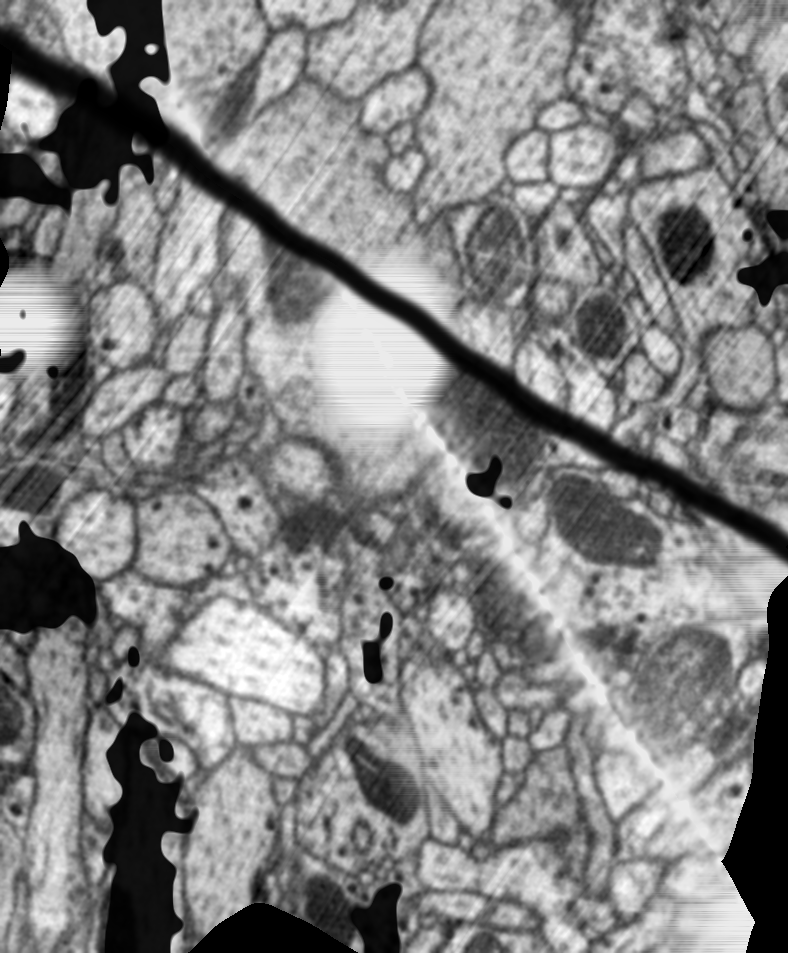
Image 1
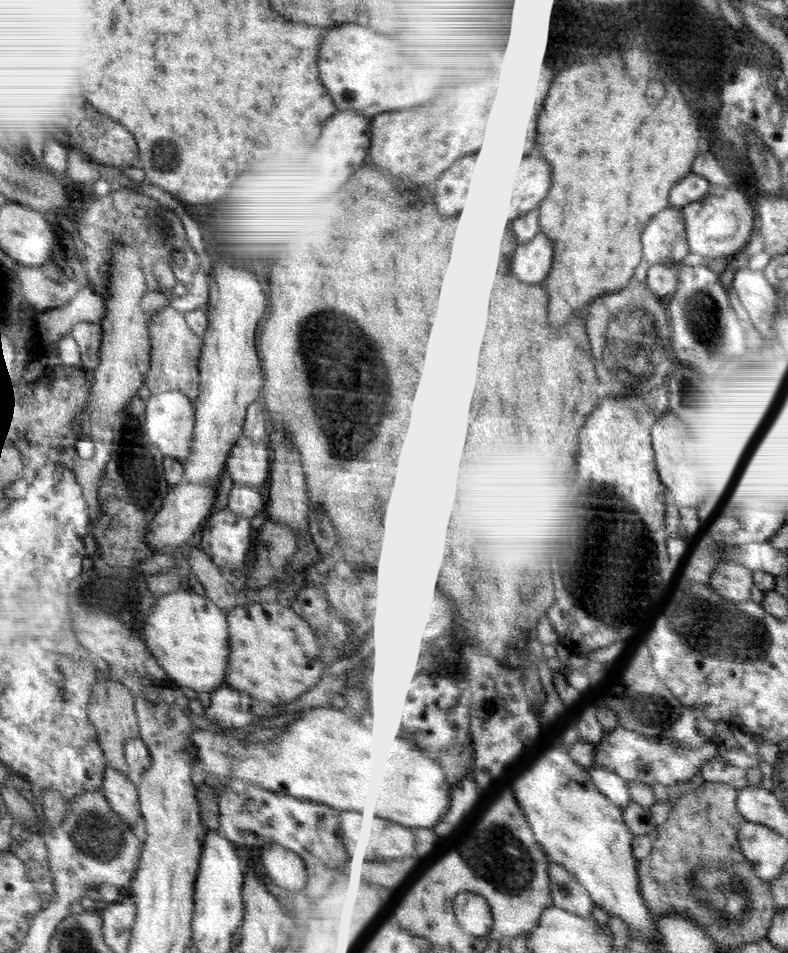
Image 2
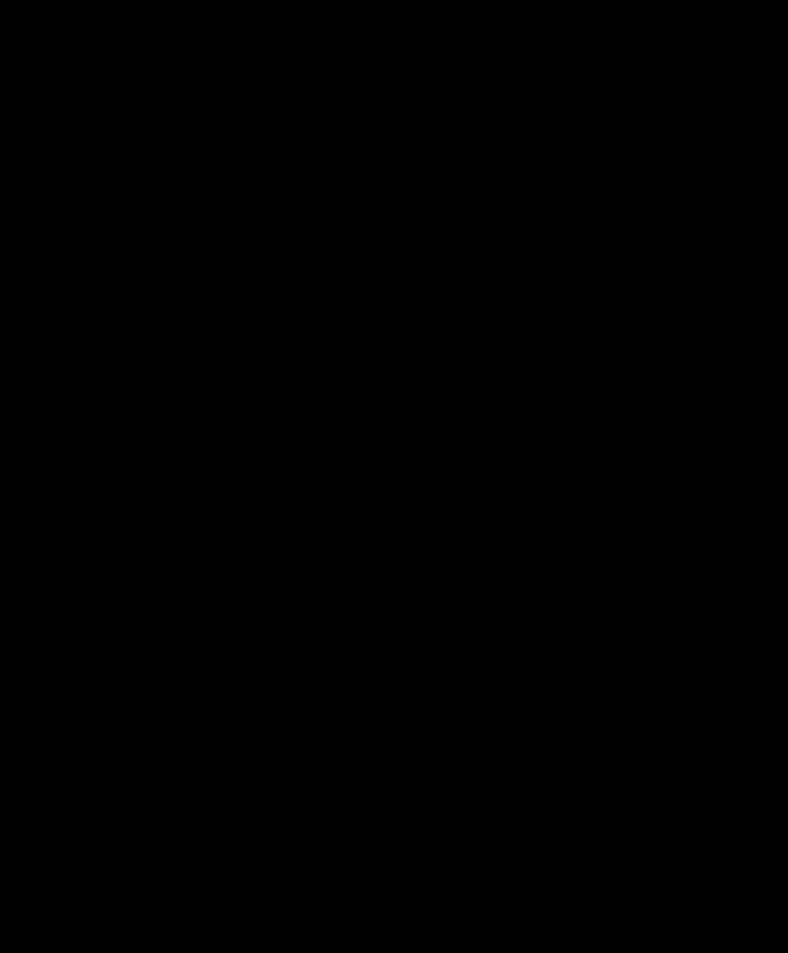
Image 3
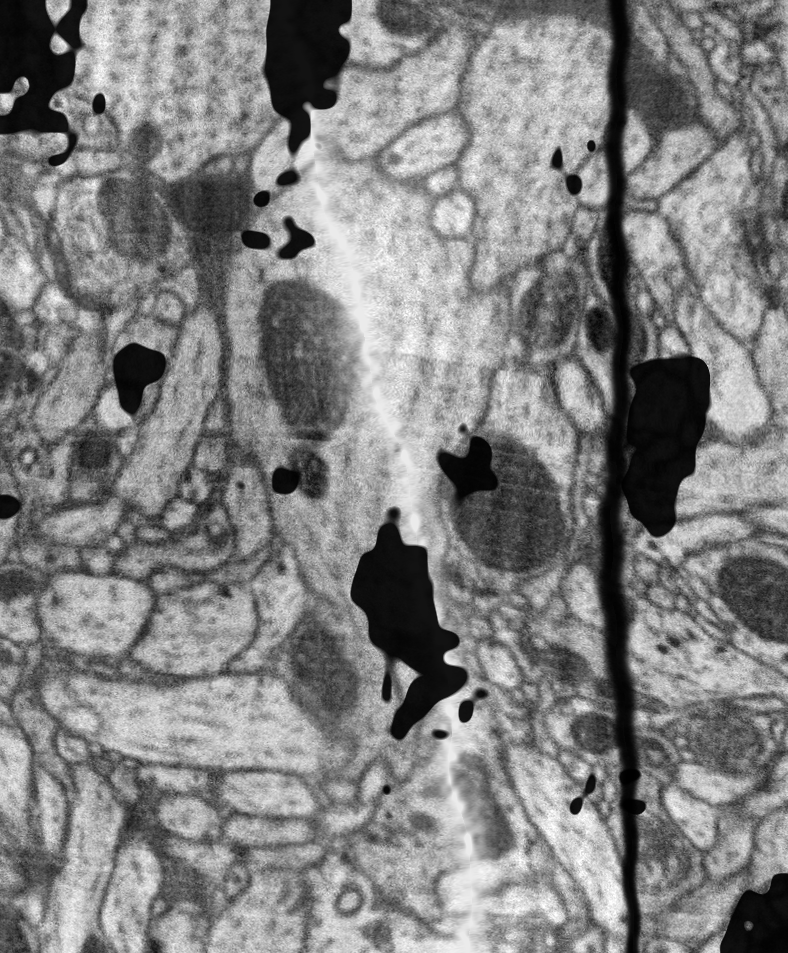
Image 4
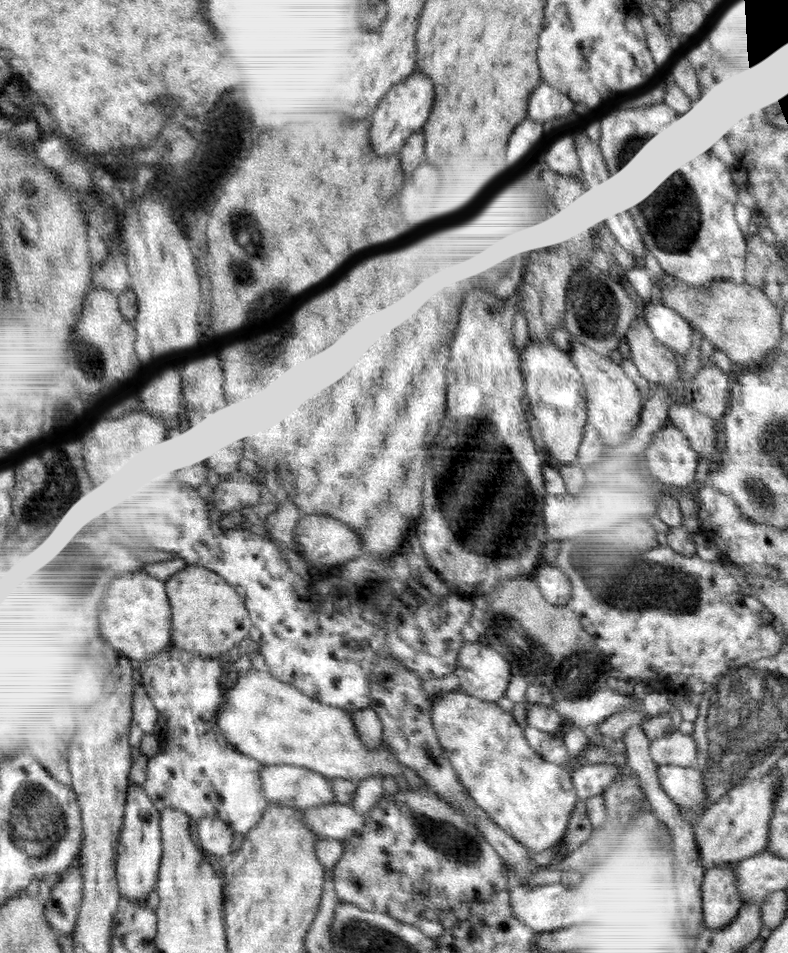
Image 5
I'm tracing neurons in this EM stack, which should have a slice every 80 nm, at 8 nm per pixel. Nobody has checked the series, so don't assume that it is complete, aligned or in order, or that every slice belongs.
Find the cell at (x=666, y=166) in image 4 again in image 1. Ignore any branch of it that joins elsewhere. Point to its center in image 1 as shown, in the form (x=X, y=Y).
(x=685, y=151)

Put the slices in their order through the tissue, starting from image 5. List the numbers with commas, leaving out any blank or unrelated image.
5, 1, 2, 4

